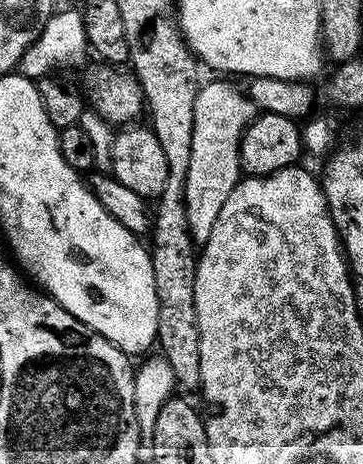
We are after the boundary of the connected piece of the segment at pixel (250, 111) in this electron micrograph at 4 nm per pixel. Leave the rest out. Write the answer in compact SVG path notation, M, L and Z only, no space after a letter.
M209 82L200 87L195 96L195 128L191 132L191 162L187 168L185 180L185 208L190 236L194 243L203 244L215 228L215 219L219 216L231 188L235 188L243 177L241 169L241 138L259 113L258 106L250 100L248 93L229 82Z

